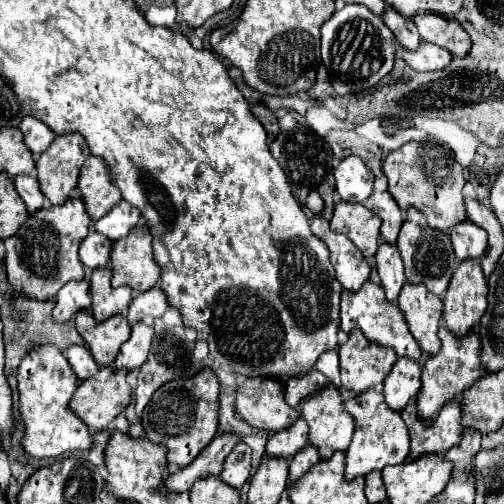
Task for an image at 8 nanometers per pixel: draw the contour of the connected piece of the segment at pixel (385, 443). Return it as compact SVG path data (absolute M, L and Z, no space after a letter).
M368 390L368 392L356 394L348 402L344 402L344 408L356 420L354 438L350 442L350 448L346 450L346 480L352 480L356 476L366 476L372 470L382 470L388 464L400 464L408 458L408 452L410 452L408 428L400 412L392 412L384 404L382 392Z

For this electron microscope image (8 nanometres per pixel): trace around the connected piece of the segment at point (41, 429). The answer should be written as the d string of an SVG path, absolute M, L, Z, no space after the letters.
M52 344L32 350L18 368L20 390L20 414L26 424L26 436L22 440L24 450L34 458L58 458L62 452L92 450L94 440L90 428L70 410L70 400L76 394L78 380L68 364L66 356Z

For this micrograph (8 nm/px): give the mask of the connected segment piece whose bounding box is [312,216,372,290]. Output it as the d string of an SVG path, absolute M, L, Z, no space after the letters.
M322 216L314 218L312 232L326 242L338 282L346 290L358 290L370 278L372 272L370 260L358 252L358 248L352 244L352 240L348 240L348 236L332 232L330 222L324 220Z

